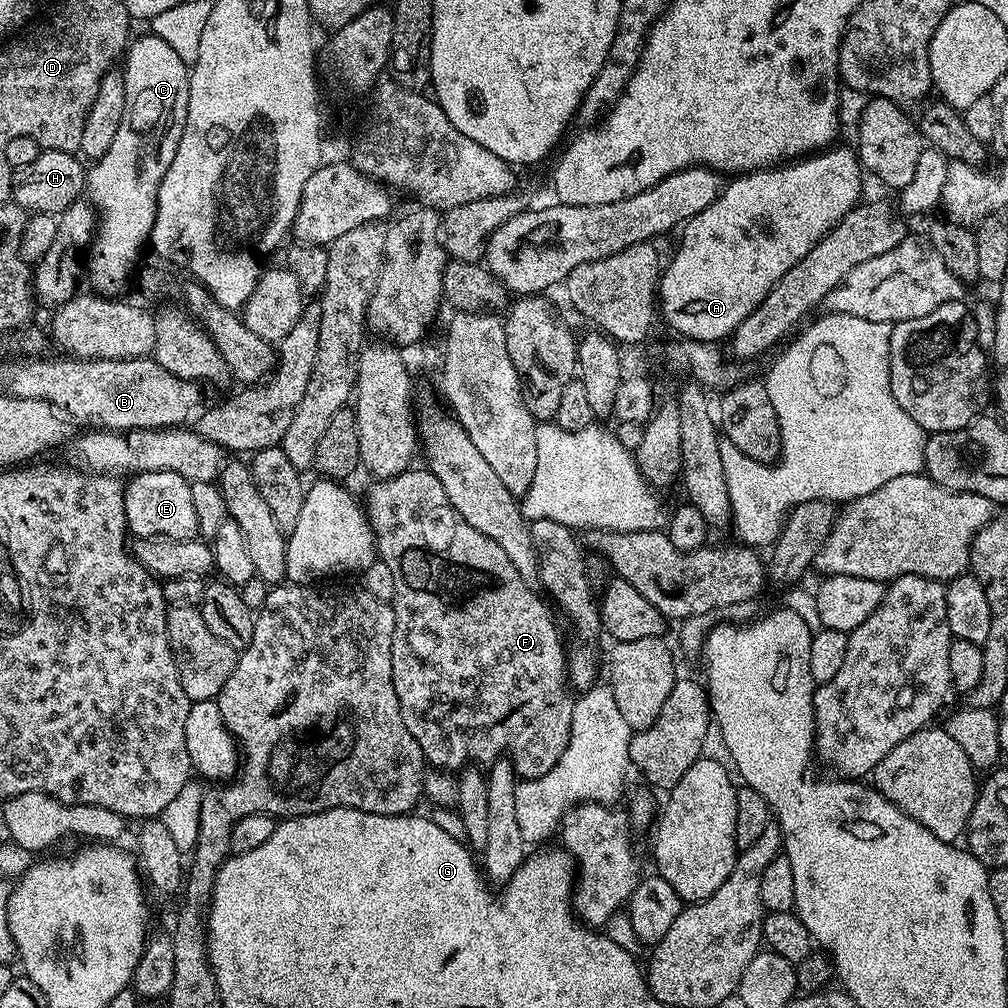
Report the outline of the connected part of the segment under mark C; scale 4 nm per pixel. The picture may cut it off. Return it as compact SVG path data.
M151 34L137 40L135 37L129 43L123 64L126 110L122 126L118 126L110 150L86 172L86 196L98 217L98 231L86 252L86 276L88 272L93 293L115 298L127 286L132 271L133 276L137 271L140 247L149 243L152 234L158 186L162 186L162 178L166 178L166 170L174 162L186 126L190 71L170 42Z

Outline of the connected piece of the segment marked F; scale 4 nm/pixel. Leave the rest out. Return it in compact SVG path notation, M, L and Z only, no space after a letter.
M413 466L393 479L376 482L368 492L366 511L374 533L377 557L384 560L386 566L390 566L390 570L398 574L394 582L396 593L390 602L396 619L392 639L392 677L402 710L402 722L406 722L406 730L414 734L414 742L418 742L425 761L433 769L460 770L471 765L471 760L488 766L506 754L516 770L517 777L533 780L546 774L552 769L554 762L562 758L562 750L566 750L576 701L568 682L566 647L564 648L563 642L560 641L560 632L552 621L552 612L540 601L537 589L527 584L522 574L518 574L518 570L514 570L514 562L506 558L506 550L502 550L498 542L486 538L486 534L478 534L478 530L474 530L474 526L470 526L470 522L466 522L466 518L462 518L462 514L458 514L454 506L450 506L450 498L446 498L442 482L438 482L436 475L429 472L427 467Z

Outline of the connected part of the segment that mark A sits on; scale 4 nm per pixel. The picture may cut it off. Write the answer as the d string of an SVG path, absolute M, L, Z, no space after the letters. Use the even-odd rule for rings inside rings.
M829 147L827 150L821 150L815 154L809 155L807 158L797 159L795 162L781 164L774 168L760 168L757 172L746 172L735 177L736 180L732 185L725 187L720 195L716 197L714 202L710 202L710 206L706 206L706 210L698 213L694 219L683 225L682 233L684 237L680 240L680 249L672 256L672 261L667 261L666 267L663 269L660 277L660 286L658 289L658 310L662 315L662 320L669 324L676 331L675 335L680 338L690 340L707 340L709 342L720 342L720 339L731 337L736 331L736 327L753 312L753 310L762 303L766 298L766 294L770 294L770 290L782 277L788 273L798 262L802 262L802 258L806 258L806 254L810 254L810 250L825 236L826 233L834 227L841 218L849 212L857 204L861 203L860 196L860 176L862 177L862 165L858 159L857 153L851 147L836 148Z

